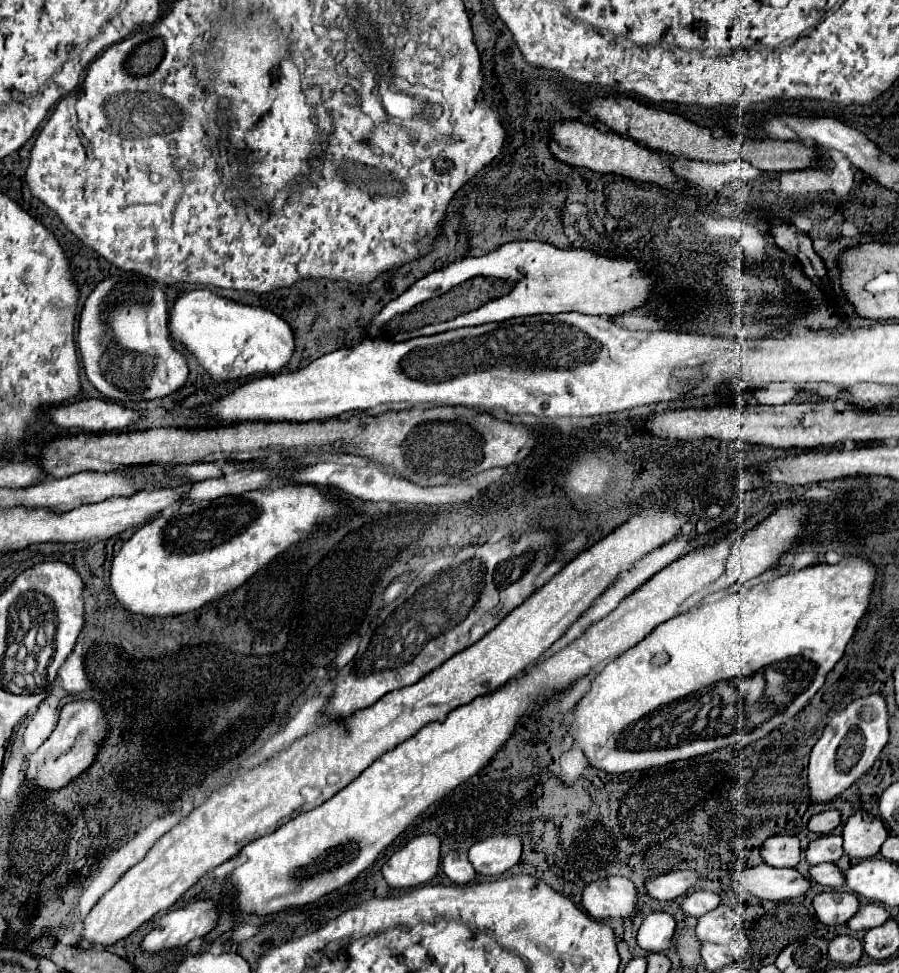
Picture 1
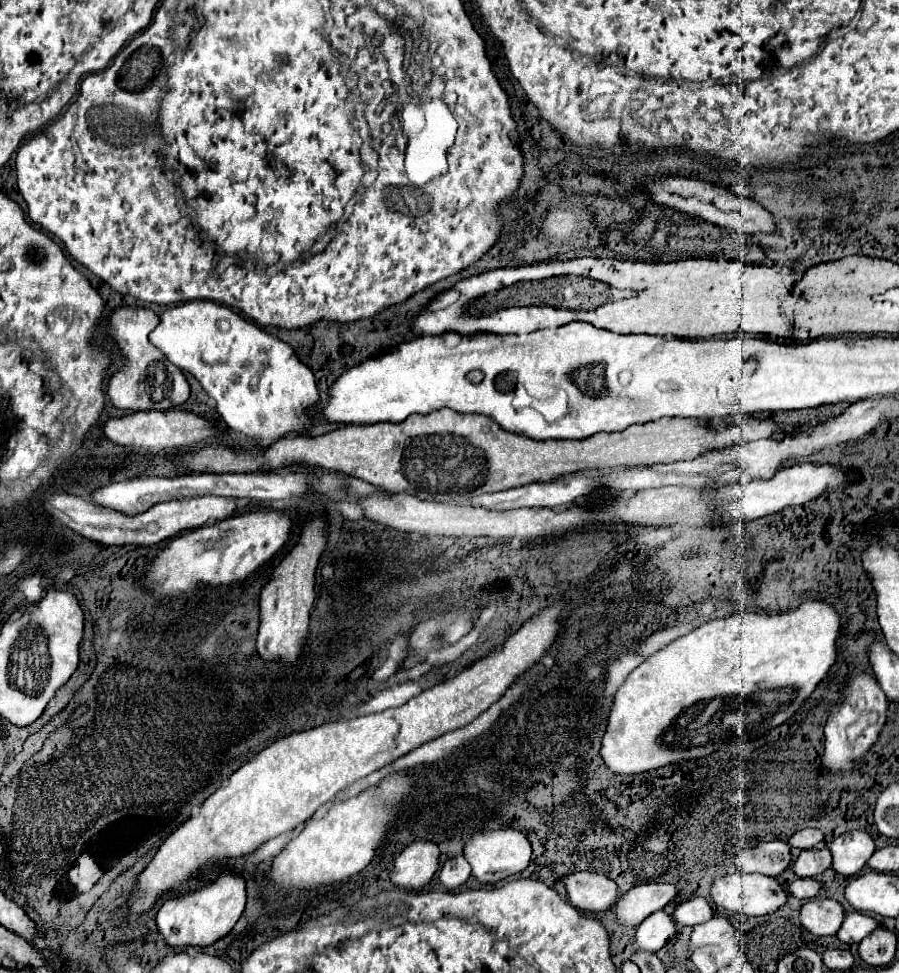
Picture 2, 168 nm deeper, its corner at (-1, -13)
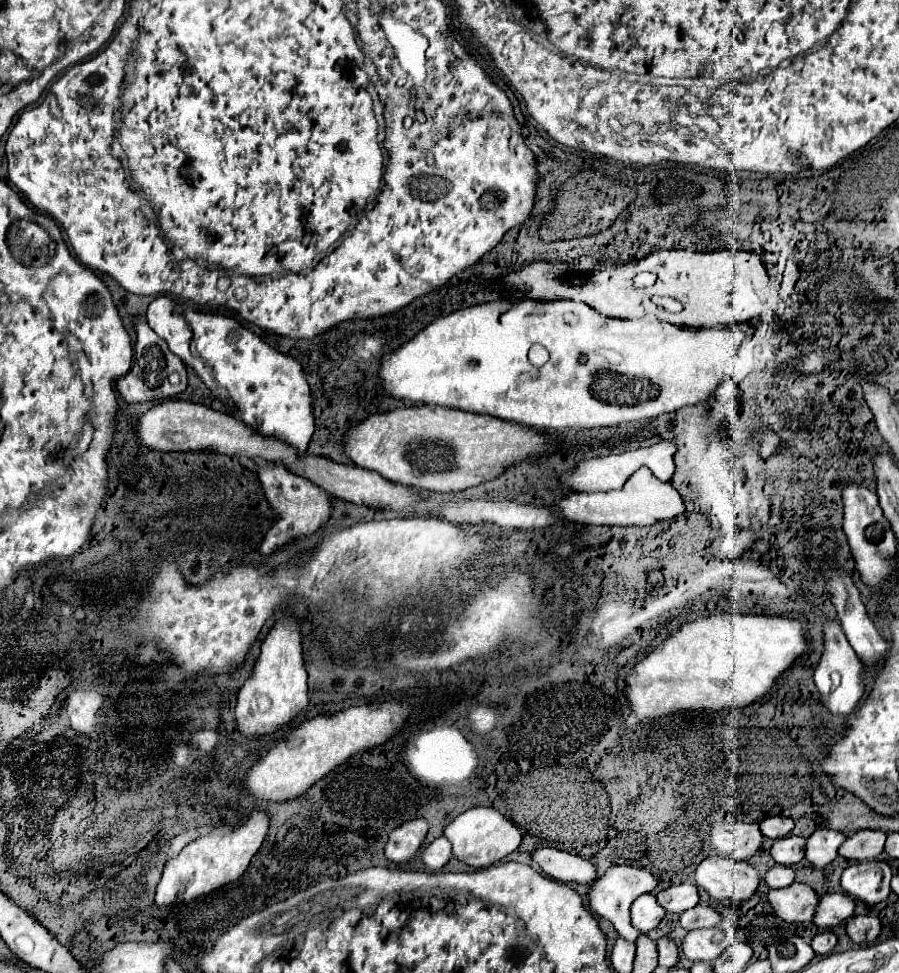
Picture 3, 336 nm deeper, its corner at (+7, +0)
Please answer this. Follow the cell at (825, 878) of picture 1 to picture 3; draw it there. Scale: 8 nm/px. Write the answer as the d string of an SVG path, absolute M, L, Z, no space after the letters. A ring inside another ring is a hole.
M777 864L765 874L763 880L769 884L769 888L785 888L785 886L795 882L795 870L789 868L789 866L779 866Z

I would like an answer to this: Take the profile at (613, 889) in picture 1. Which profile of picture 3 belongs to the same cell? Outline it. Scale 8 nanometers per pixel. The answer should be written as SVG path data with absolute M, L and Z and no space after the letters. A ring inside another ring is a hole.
M539 848L533 852L533 860L541 866L543 874L557 882L577 882L591 886L597 880L595 864L575 854L567 854L555 848Z

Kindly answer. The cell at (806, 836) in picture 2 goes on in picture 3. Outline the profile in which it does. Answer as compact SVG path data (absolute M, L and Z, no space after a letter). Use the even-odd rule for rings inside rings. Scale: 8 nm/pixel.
M771 816L771 818L765 818L761 822L763 836L771 838L771 840L787 836L793 828L795 828L795 822L791 818L785 818L785 816Z

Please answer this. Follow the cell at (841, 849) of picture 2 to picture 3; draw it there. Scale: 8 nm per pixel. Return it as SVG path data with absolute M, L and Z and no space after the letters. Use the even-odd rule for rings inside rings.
M819 828L807 838L805 858L815 866L827 866L837 858L839 846L845 842L845 834L833 828Z

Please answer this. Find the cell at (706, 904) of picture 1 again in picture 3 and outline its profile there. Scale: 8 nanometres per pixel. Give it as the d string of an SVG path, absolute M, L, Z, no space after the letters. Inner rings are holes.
M679 884L679 886L671 886L663 892L659 892L657 902L667 912L679 912L681 914L681 912L699 904L699 892L697 892L697 886L693 886L693 884Z

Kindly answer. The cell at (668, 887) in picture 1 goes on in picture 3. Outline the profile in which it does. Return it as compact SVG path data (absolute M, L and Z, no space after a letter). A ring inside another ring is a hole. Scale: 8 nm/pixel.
M611 866L603 876L597 878L597 882L591 886L591 892L589 892L589 908L609 920L615 930L619 932L619 936L627 942L635 942L635 938L639 936L639 932L631 926L631 918L629 918L629 908L631 904L641 896L641 894L649 894L653 892L657 886L657 878L643 870L643 868L633 868L633 866Z

